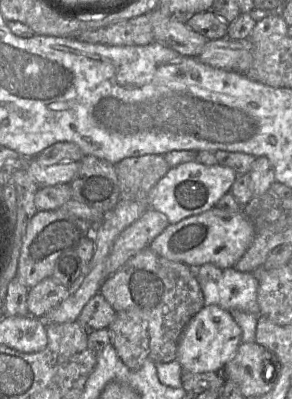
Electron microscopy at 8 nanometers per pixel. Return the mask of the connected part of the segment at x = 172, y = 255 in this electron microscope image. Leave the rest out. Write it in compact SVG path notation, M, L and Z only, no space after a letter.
M217 208L189 216L175 224L169 224L149 247L158 255L199 268L212 263L222 270L233 268L250 247L254 239L254 227L242 211L228 212Z

